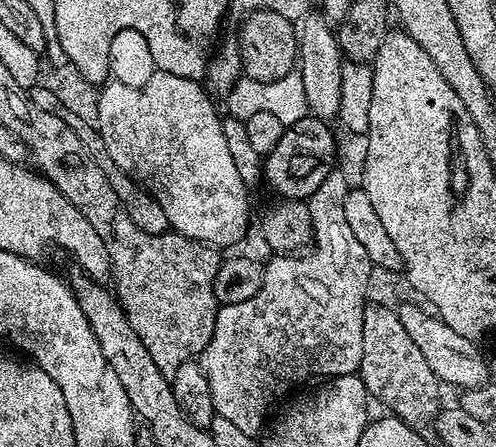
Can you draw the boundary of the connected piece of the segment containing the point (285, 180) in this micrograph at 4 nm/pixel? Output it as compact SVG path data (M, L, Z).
M312 115L299 119L295 124L288 126L279 139L275 151L267 154L263 161L263 177L281 199L308 199L327 179L329 173L334 172L333 160L337 157L337 141L328 129L326 122L320 117Z

